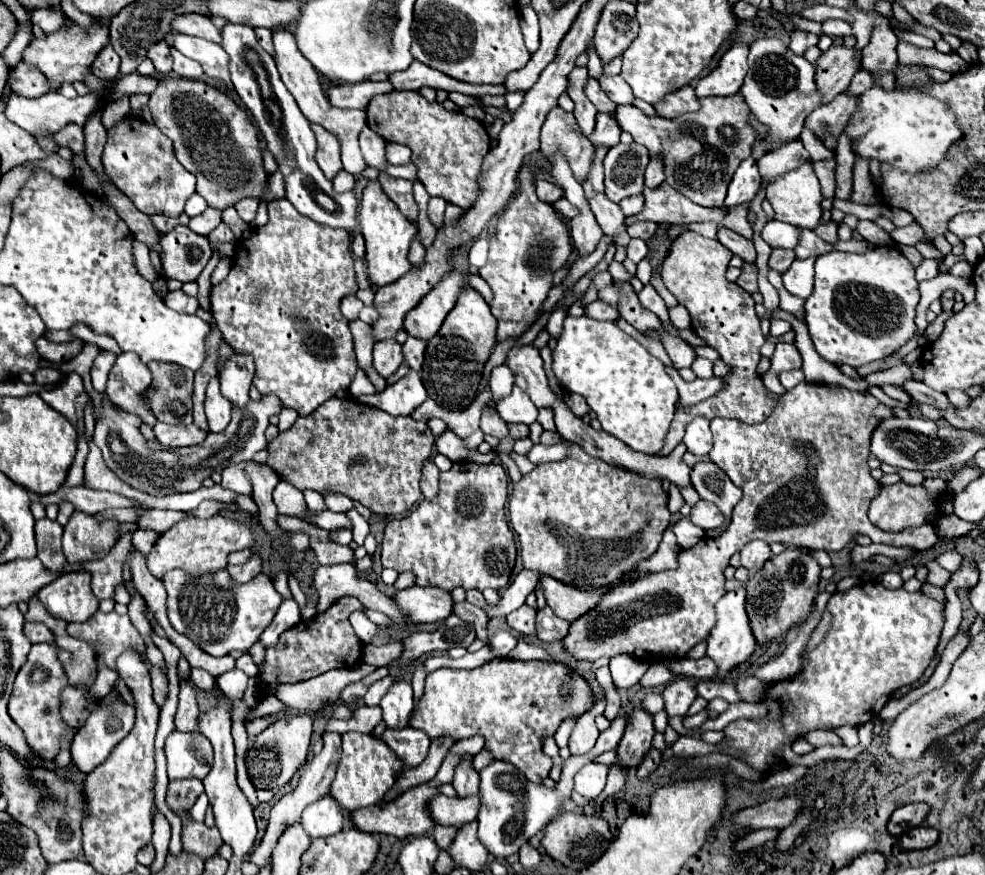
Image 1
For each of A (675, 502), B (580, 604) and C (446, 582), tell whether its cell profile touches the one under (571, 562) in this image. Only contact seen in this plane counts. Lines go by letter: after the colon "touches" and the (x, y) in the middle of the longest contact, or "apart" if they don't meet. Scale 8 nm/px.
A: touches (667, 505)
B: touches (573, 586)
C: touches (506, 509)

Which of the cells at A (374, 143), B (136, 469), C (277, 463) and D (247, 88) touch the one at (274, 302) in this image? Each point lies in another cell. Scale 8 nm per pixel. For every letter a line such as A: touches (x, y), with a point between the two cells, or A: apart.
A: apart
B: touches (276, 396)
C: touches (318, 406)
D: touches (312, 218)

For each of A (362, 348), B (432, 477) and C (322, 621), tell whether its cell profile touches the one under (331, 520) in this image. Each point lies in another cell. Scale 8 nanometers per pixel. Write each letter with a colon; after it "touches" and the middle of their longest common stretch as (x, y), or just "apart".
A: apart
B: apart
C: apart

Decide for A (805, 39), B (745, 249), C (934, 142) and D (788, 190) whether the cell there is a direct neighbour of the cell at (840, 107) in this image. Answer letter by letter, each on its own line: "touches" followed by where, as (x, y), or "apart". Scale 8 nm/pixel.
A: apart
B: apart
C: touches (853, 112)
D: apart

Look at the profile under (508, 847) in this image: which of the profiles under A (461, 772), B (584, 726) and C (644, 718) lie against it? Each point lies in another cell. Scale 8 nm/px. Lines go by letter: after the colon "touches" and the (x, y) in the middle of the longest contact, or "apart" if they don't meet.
A: touches (479, 782)
B: touches (589, 750)
C: touches (623, 732)

